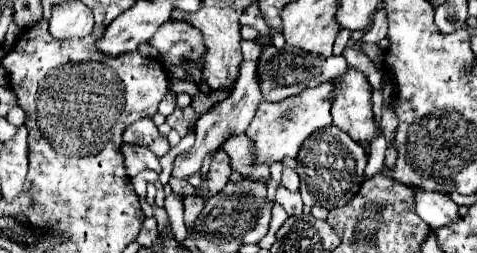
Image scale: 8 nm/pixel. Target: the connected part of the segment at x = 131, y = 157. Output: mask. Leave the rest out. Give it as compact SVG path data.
M123 144L123 156L125 156L125 164L127 164L127 172L131 172L131 176L141 174L143 170L155 170L161 172L161 164L157 160L157 156L143 148L143 146L135 146L135 144Z

